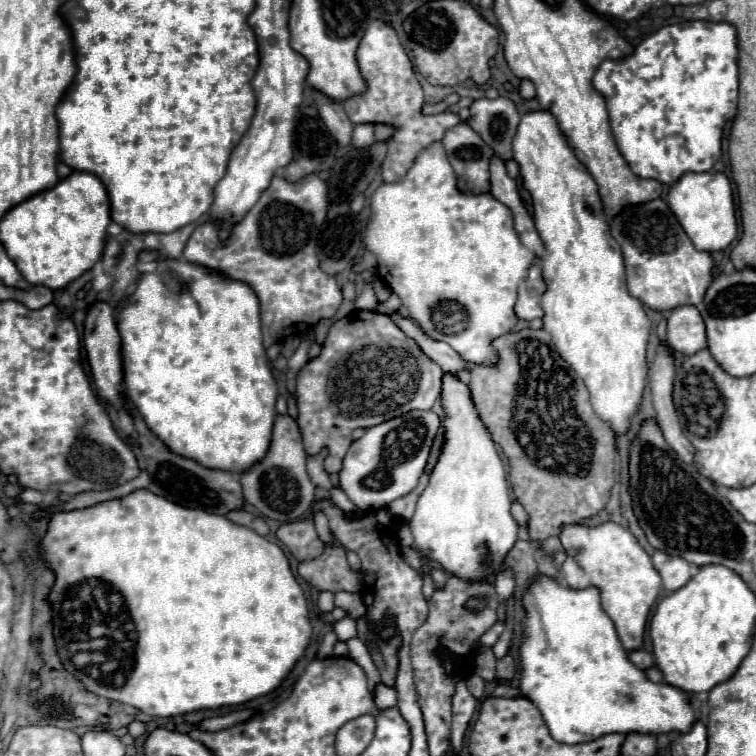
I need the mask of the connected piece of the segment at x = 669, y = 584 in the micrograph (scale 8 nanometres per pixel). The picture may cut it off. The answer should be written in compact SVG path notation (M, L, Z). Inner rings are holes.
M657 550L653 554L653 566L661 574L663 586L667 590L683 588L689 582L689 578L693 576L693 566L685 558L669 556L669 554L661 552L661 550Z

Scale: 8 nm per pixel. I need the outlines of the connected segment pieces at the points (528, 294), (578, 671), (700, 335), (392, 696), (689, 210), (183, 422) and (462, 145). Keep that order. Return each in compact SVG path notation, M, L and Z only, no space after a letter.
M535 260L527 280L519 286L519 300L515 304L515 314L521 320L543 318L541 304L539 304L543 292L545 292L545 280L541 276L541 260Z
M537 574L535 582L525 590L523 594L523 610L525 610L525 616L521 620L521 632L523 632L523 640L521 640L521 646L519 646L519 664L521 664L521 678L519 678L519 686L525 694L525 698L529 698L543 714L543 720L551 732L551 736L557 740L557 742L563 742L563 744L581 744L581 742L591 742L591 740L597 740L605 734L611 734L611 732L621 732L621 734L631 734L631 732L641 732L641 734L663 734L663 732L689 732L689 728L699 720L699 700L691 700L683 690L675 688L675 686L669 686L669 684L655 684L651 682L627 656L627 650L621 646L619 642L619 636L615 632L615 626L613 622L609 620L609 616L603 612L601 608L601 600L599 600L599 590L589 586L585 590L573 590L565 584L561 584L559 580L555 578L549 578L545 574Z
M677 306L669 318L667 318L667 342L675 352L681 352L683 356L693 356L693 352L699 352L707 348L707 336L705 336L705 324L695 306Z
M379 684L377 686L377 692L375 692L375 704L379 710L387 710L387 708L393 708L397 704L397 694L395 694L395 688L389 688L385 684Z
M689 172L677 184L671 186L667 196L671 212L677 216L685 234L691 238L697 250L717 252L725 250L737 238L737 218L733 204L733 190L729 178L723 172Z
M159 258L157 270L151 274L143 274L135 286L135 292L117 306L119 312L119 334L123 342L123 372L125 372L125 390L141 418L145 420L147 428L169 448L171 452L177 452L179 456L189 456L191 460L197 460L199 464L205 464L205 468L217 468L225 472L241 474L249 464L257 464L261 456L269 450L269 440L273 432L273 420L277 416L275 412L275 400L277 400L277 384L269 368L269 360L265 356L265 348L261 342L261 322L259 322L259 300L255 292L237 280L223 278L215 272L209 272L207 268L201 268L197 264L189 264L185 260L171 260L171 258Z
M467 124L449 128L443 136L443 146L451 166L457 172L459 188L467 194L487 192L489 184L489 162L497 152L477 136Z

